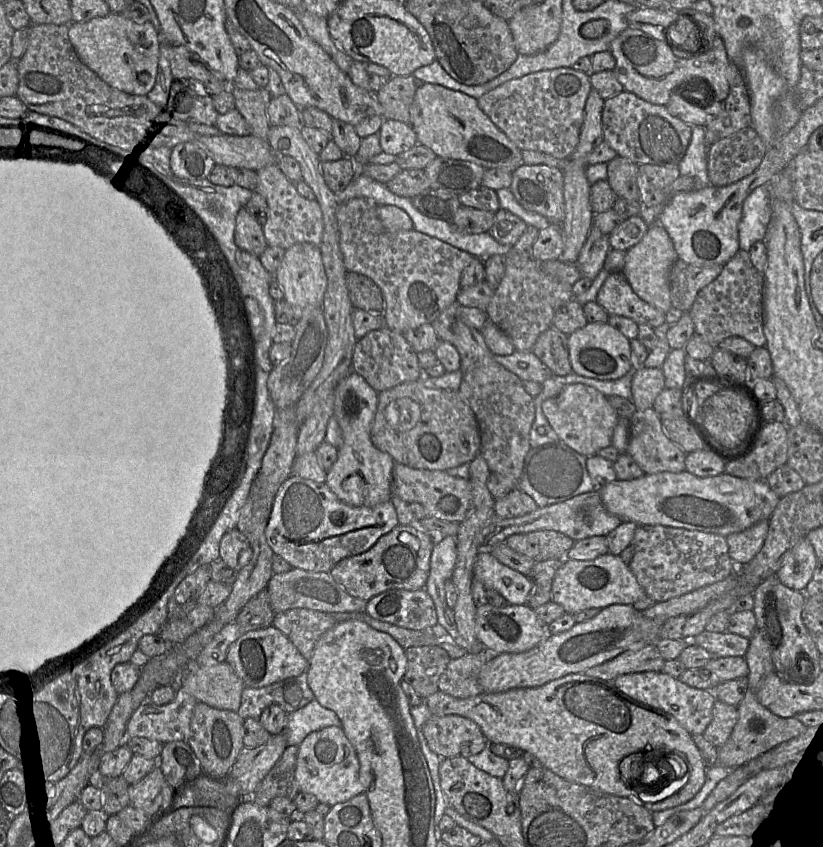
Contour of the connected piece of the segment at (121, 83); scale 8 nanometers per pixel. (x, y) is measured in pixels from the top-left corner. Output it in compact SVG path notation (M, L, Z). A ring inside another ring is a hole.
M110 12L86 22L72 22L68 37L81 62L109 86L134 95L146 95L153 87L160 49L159 33L150 21L137 23Z

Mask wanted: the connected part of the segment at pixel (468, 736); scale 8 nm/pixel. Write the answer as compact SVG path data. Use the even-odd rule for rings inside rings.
M459 715L432 716L422 731L429 748L442 759L460 756L463 744L484 739L474 721Z

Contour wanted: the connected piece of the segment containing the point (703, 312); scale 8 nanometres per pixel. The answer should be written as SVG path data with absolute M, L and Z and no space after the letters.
M739 249L718 277L702 288L689 310L695 333L718 347L726 338L738 336L756 347L766 346L764 335L764 274L752 263L749 251Z

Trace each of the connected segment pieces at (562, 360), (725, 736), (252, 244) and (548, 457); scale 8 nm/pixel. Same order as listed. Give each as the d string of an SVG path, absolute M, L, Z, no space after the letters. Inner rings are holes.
M550 327L537 338L532 352L552 371L553 375L565 376L573 372L569 353L569 335Z
M716 700L713 707L713 719L703 735L712 745L720 748L730 738L737 721L737 707Z
M245 207L237 213L234 238L239 248L258 257L268 247L263 225Z
M561 440L531 448L525 458L518 488L528 494L538 507L549 506L591 492L596 489L596 485L587 471L586 461L586 456L579 454Z

